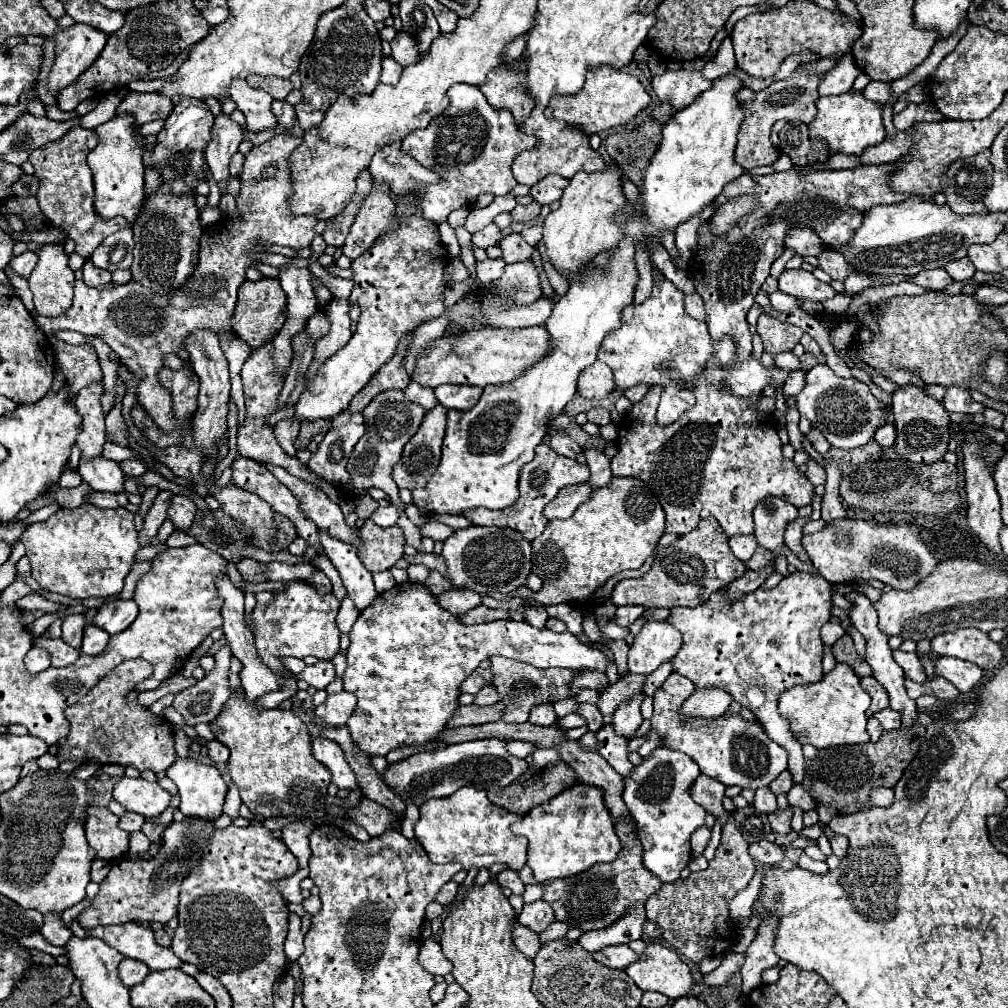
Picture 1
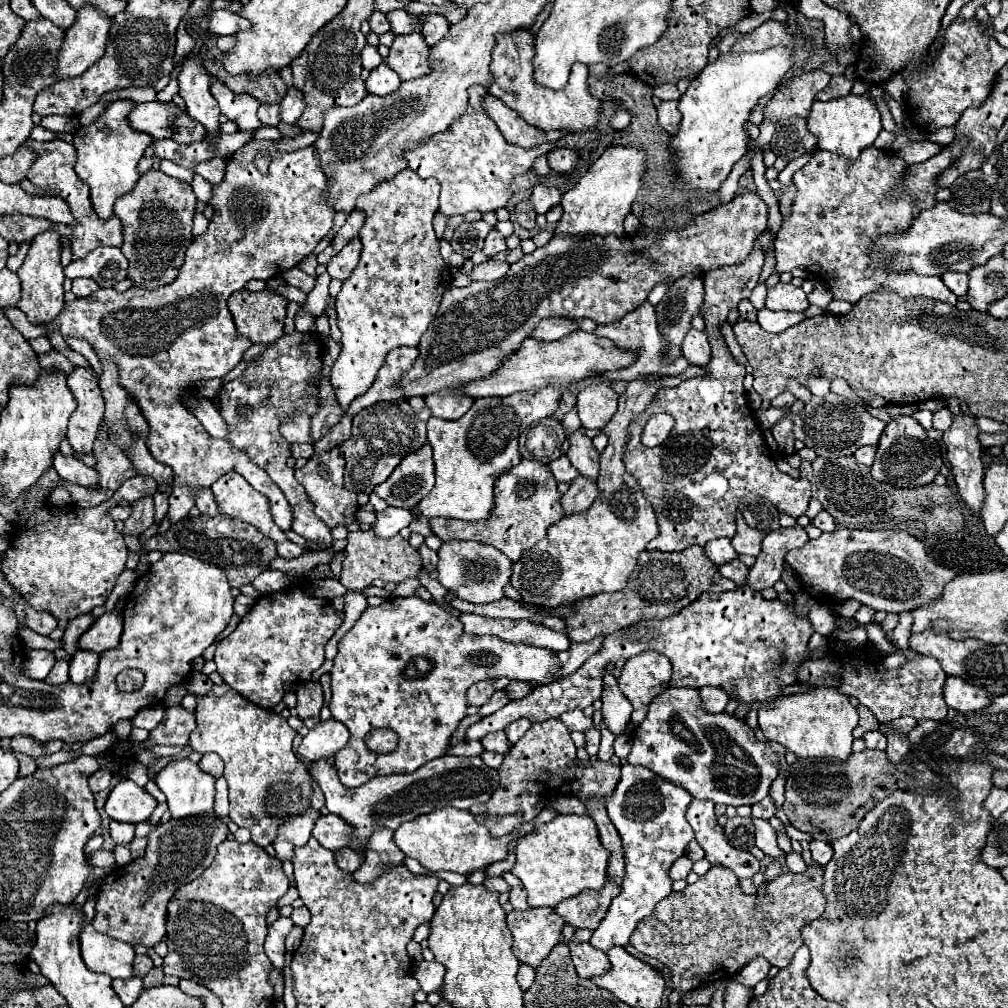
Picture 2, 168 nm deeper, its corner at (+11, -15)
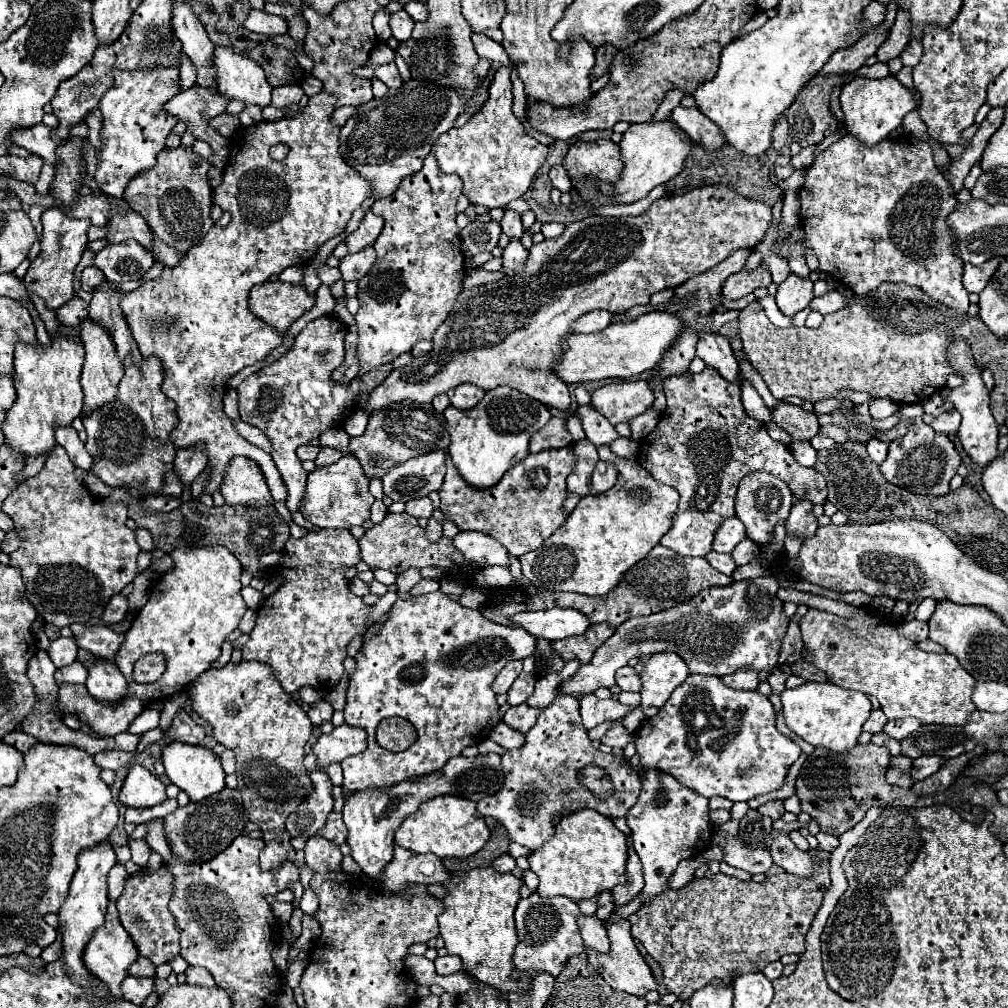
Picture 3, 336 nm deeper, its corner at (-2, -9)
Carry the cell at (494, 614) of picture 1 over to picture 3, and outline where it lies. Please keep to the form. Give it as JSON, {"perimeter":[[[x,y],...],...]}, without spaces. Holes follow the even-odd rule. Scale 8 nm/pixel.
{"perimeter":[[[559,607],[551,611],[523,611],[509,617],[509,621],[517,627],[523,627],[533,637],[547,641],[583,635],[589,627],[589,619],[583,613]]]}

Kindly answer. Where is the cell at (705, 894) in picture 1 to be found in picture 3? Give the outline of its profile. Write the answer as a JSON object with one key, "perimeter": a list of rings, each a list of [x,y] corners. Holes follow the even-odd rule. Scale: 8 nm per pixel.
{"perimeter":[[[813,859],[813,875],[797,877],[793,873],[779,873],[767,877],[763,883],[755,881],[739,881],[737,877],[717,873],[713,877],[693,879],[681,889],[669,889],[669,893],[661,893],[661,897],[653,899],[653,905],[641,907],[637,913],[629,917],[631,935],[637,937],[647,953],[661,963],[665,973],[665,987],[668,993],[675,994],[682,1002],[689,999],[689,991],[697,991],[699,985],[707,985],[711,979],[721,979],[731,983],[739,973],[761,971],[767,963],[781,959],[783,955],[795,953],[801,955],[805,951],[805,935],[821,909],[823,895],[831,885],[829,879],[829,861]]]}

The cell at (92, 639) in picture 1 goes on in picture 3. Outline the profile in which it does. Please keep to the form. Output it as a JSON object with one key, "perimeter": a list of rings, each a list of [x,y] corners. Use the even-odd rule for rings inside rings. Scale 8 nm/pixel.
{"perimeter":[[[97,659],[89,667],[89,675],[85,681],[89,693],[105,703],[115,703],[125,695],[127,681],[121,675],[119,667],[109,659]]]}

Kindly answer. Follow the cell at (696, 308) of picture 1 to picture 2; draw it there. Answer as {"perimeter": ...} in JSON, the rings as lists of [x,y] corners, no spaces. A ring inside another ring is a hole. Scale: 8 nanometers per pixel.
{"perimeter":[[[690,329],[688,335],[684,337],[684,343],[682,343],[682,355],[686,357],[686,361],[690,365],[706,367],[710,363],[710,357],[712,357],[708,335],[704,335],[704,331]]]}

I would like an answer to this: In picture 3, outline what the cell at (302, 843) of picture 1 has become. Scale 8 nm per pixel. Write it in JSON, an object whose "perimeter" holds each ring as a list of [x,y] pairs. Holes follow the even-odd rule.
{"perimeter":[[[313,771],[313,793],[293,811],[285,827],[291,837],[313,837],[321,827],[325,827],[327,815],[333,811],[333,797],[331,797],[331,779],[325,771]]]}

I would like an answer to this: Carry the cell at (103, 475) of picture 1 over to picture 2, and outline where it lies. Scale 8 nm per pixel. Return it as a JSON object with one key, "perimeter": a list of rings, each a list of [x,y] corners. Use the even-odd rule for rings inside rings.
{"perimeter":[[[60,451],[54,455],[54,469],[58,471],[58,475],[68,481],[68,483],[76,483],[82,487],[94,487],[98,483],[98,473],[92,467],[86,467],[82,461],[78,461],[72,455],[62,455]]]}

